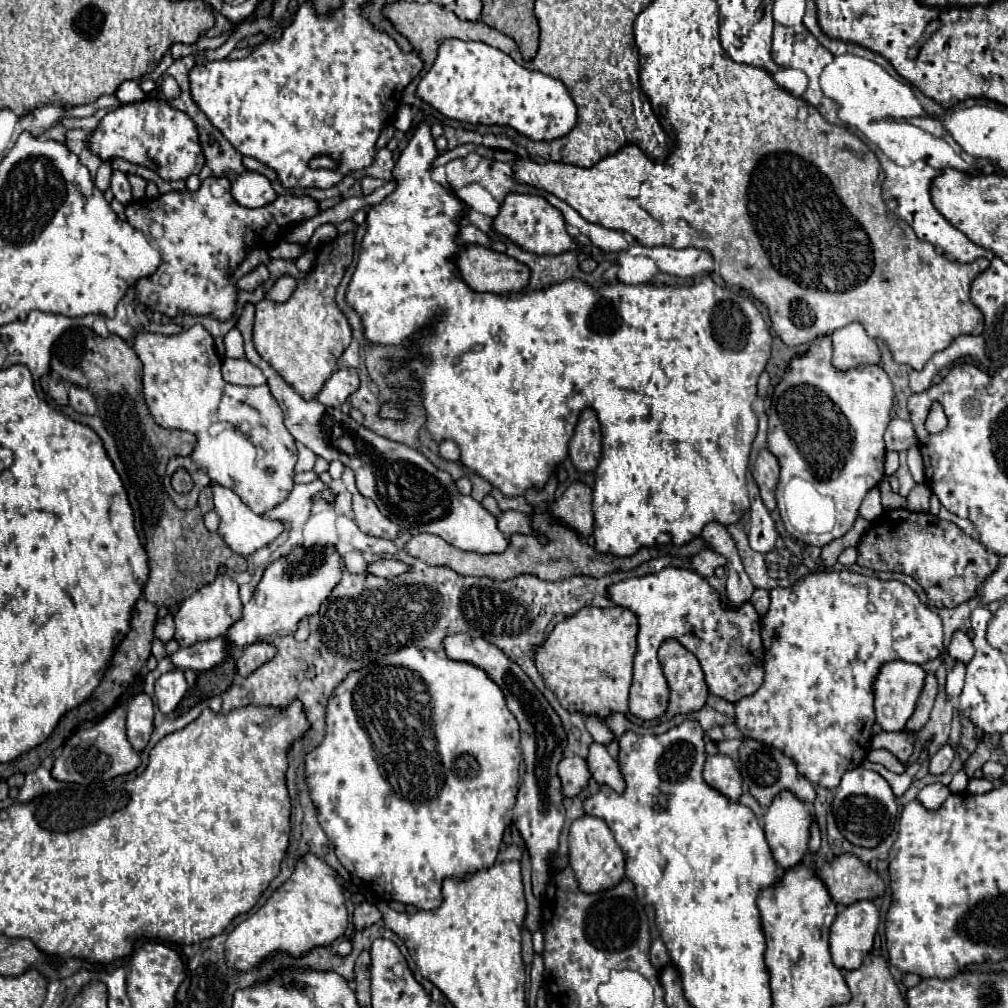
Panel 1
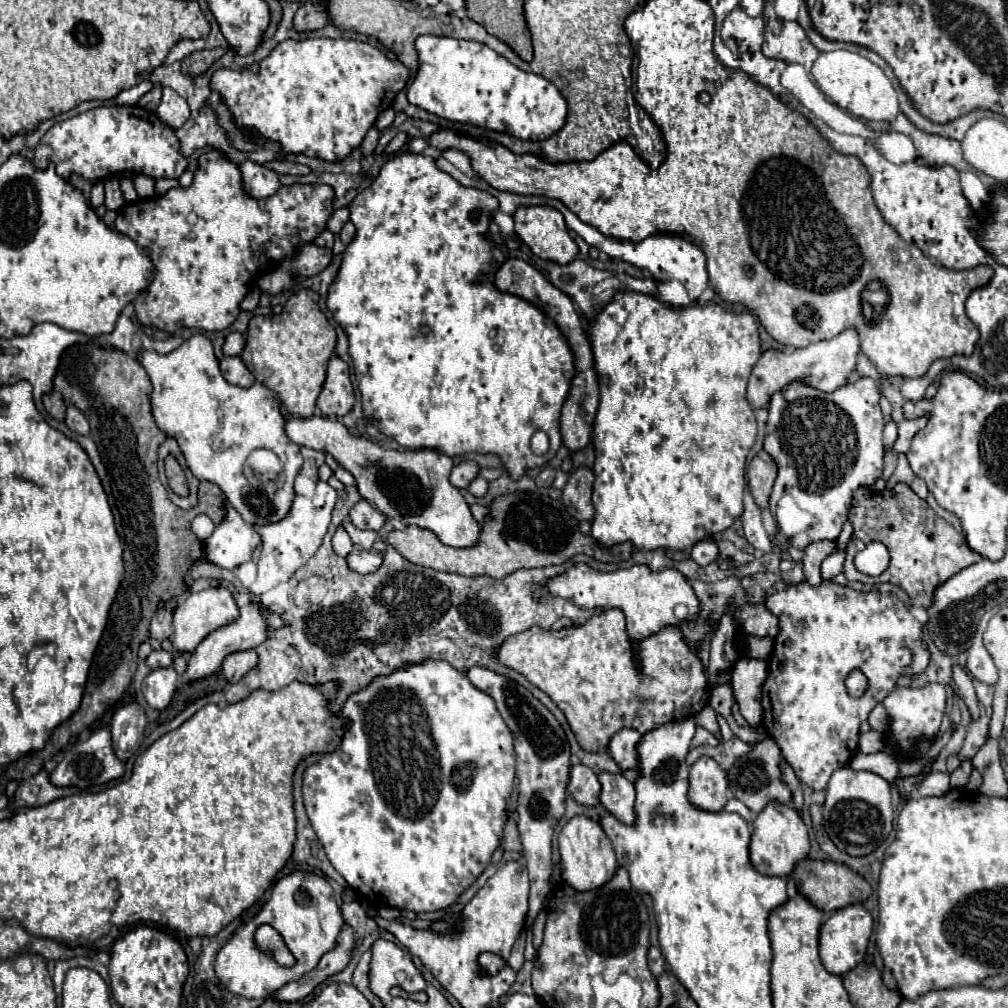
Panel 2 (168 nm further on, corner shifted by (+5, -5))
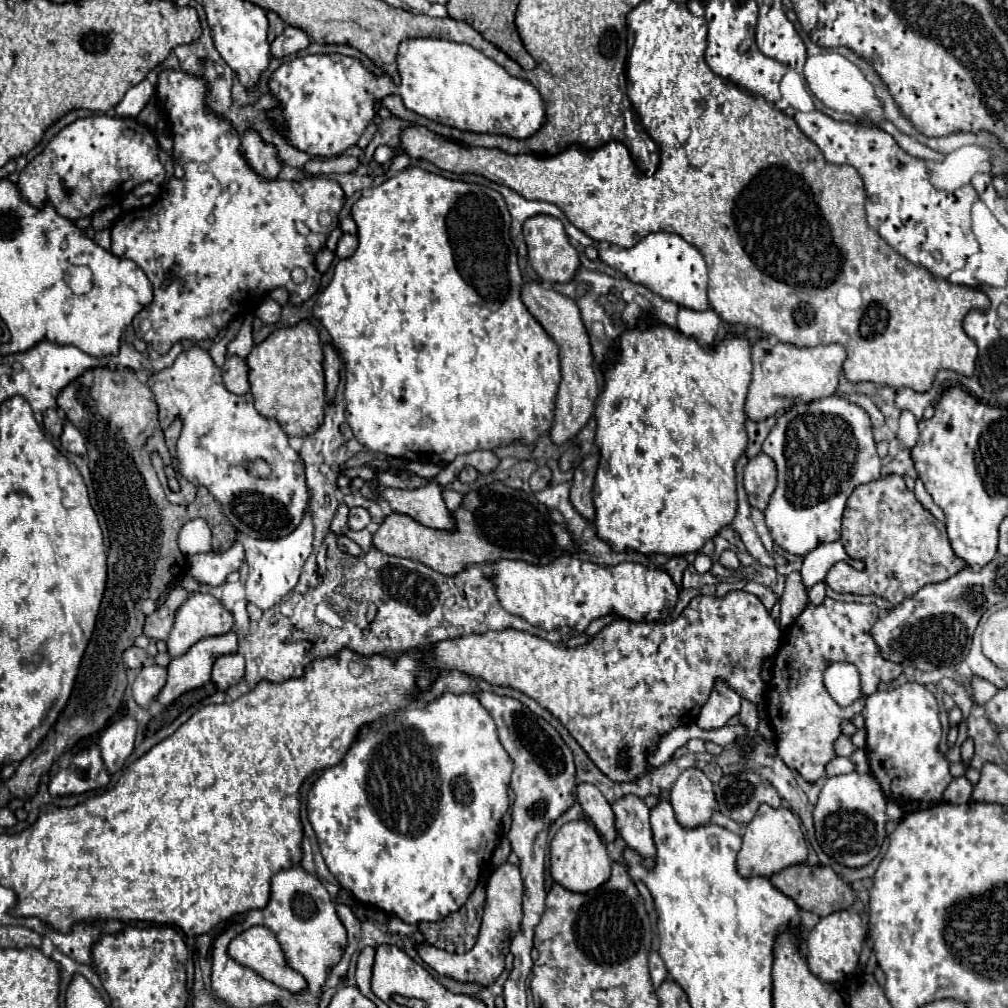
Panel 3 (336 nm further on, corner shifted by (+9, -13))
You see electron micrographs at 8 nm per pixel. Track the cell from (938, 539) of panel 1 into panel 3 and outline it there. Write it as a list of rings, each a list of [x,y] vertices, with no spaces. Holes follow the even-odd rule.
[[[887,475],[873,483],[859,485],[845,507],[841,543],[851,559],[865,561],[865,573],[855,571],[847,563],[835,563],[825,583],[837,593],[879,595],[893,605],[903,603],[929,583],[939,583],[961,569],[965,561],[951,549],[945,525],[939,523],[905,487],[901,475]]]

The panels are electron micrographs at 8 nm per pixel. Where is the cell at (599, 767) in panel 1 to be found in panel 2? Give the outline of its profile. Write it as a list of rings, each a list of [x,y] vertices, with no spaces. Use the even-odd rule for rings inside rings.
[[[599,773],[601,805],[625,825],[635,823],[635,787],[623,777],[613,773]]]

